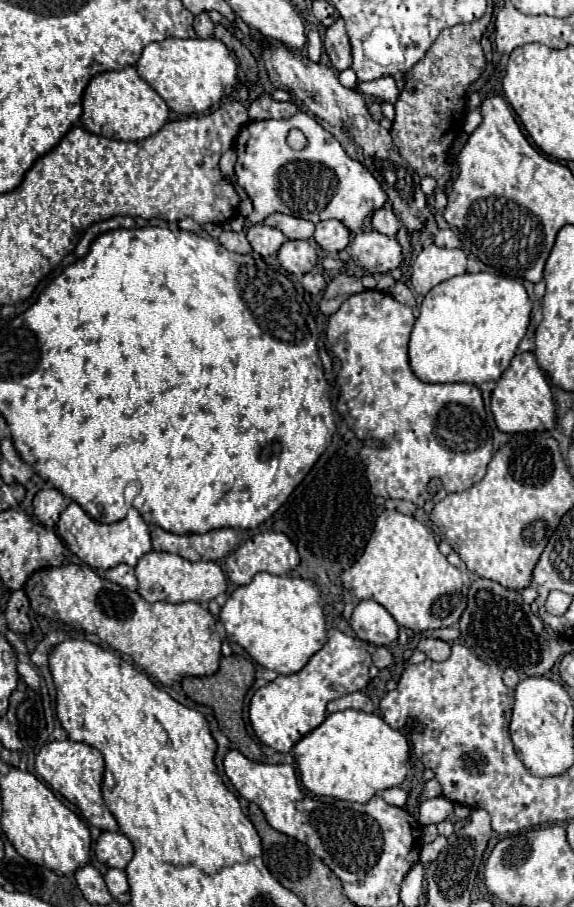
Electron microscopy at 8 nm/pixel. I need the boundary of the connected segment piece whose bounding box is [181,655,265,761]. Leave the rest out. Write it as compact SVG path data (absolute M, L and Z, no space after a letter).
M231 655L231 657L221 659L219 671L215 675L211 675L211 677L185 677L181 681L181 685L183 685L183 691L187 693L187 697L191 697L195 703L213 709L213 715L219 723L219 729L227 735L233 749L239 749L245 757L249 757L253 761L265 761L265 755L263 755L261 747L247 735L245 723L241 719L243 697L249 691L249 687L253 685L253 679L255 679L255 665L247 657Z

